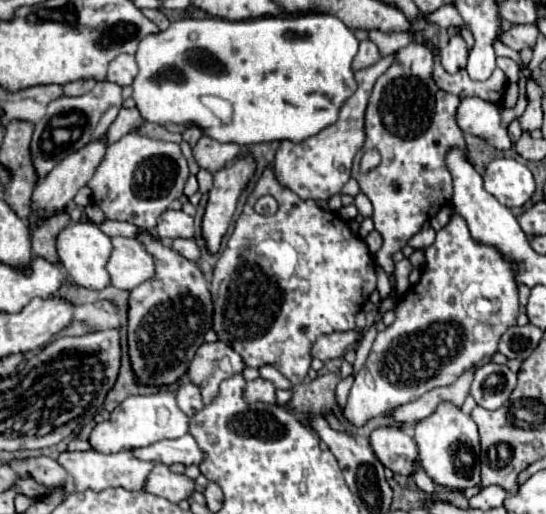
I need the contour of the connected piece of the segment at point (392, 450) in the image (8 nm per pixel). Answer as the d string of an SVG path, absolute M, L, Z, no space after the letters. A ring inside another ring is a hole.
M392 427L376 429L370 435L370 447L378 461L394 473L410 475L414 471L418 451L414 439L408 437L404 431Z

